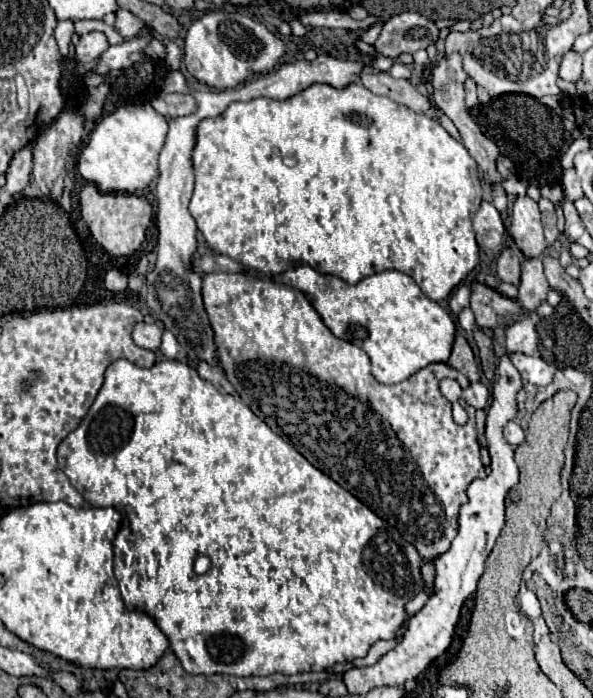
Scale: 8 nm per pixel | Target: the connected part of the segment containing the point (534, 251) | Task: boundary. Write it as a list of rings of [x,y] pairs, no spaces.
[[[520,196],[512,208],[510,234],[526,258],[542,256],[546,250],[538,204],[530,196]]]

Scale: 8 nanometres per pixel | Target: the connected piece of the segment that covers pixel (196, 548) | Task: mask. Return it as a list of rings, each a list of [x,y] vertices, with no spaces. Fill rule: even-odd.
[[[116,360],[104,374],[104,384],[92,404],[92,408],[88,410],[88,414],[84,416],[84,420],[80,422],[80,426],[70,432],[58,446],[58,466],[60,470],[70,478],[72,486],[86,498],[88,504],[92,506],[114,506],[124,522],[122,522],[122,528],[120,532],[116,534],[116,540],[114,540],[114,576],[120,584],[120,592],[122,592],[122,600],[126,602],[128,608],[142,608],[146,610],[146,614],[150,614],[156,624],[160,626],[160,630],[166,634],[166,638],[170,640],[170,648],[174,650],[174,654],[178,656],[178,660],[182,662],[184,670],[190,672],[190,674],[232,674],[232,676],[270,676],[274,672],[282,672],[282,674],[298,674],[298,672],[312,672],[312,670],[326,670],[326,668],[332,668],[334,664],[342,664],[342,662],[350,662],[350,660],[356,660],[356,658],[364,658],[370,650],[370,646],[378,640],[394,640],[398,630],[402,628],[402,624],[406,622],[406,604],[410,600],[414,600],[414,596],[422,590],[422,576],[420,576],[420,566],[422,566],[422,558],[418,554],[418,550],[396,530],[392,528],[386,520],[378,518],[366,504],[362,504],[356,496],[352,496],[348,490],[344,490],[342,486],[338,486],[330,476],[326,476],[324,472],[320,472],[318,468],[314,468],[298,450],[294,450],[288,442],[284,442],[278,434],[274,434],[242,400],[240,396],[232,396],[232,394],[222,394],[220,390],[216,390],[210,382],[202,380],[198,376],[198,372],[184,364],[184,362],[178,362],[178,360],[164,360],[164,362],[156,362],[152,368],[138,368],[136,364],[128,362],[128,360]],[[198,554],[204,554],[210,558],[212,566],[206,574],[196,574],[194,572],[194,558]]]

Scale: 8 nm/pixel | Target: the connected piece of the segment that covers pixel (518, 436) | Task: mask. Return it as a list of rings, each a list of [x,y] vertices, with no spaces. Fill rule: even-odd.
[[[508,422],[504,426],[504,438],[512,444],[512,446],[518,446],[524,442],[524,430],[516,424],[516,422]]]

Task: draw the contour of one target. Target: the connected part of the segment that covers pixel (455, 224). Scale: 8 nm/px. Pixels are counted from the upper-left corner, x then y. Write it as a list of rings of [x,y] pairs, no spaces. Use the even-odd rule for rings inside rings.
[[[352,82],[346,88],[332,88],[328,84],[312,84],[304,92],[288,100],[272,98],[254,98],[250,102],[234,102],[218,118],[208,118],[198,124],[196,130],[196,148],[192,152],[196,188],[190,200],[190,214],[198,224],[198,230],[204,234],[206,242],[220,254],[230,256],[232,260],[258,270],[262,274],[282,274],[292,268],[292,264],[308,264],[320,274],[340,276],[348,284],[358,284],[362,278],[384,272],[398,270],[414,278],[420,290],[434,302],[442,302],[478,264],[478,244],[472,230],[472,218],[482,200],[482,182],[474,158],[454,140],[438,120],[426,118],[424,114],[412,112],[410,108],[386,98],[372,94],[360,82]]]

